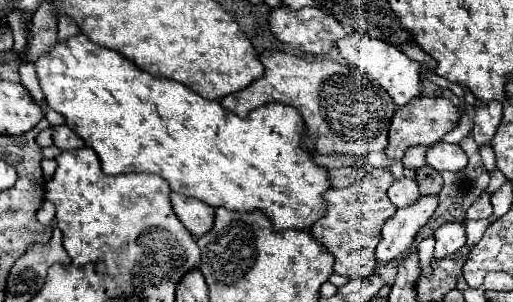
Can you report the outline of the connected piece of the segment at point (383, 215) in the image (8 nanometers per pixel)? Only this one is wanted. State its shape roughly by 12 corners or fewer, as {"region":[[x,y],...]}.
{"region":[[379,167],[325,191],[311,233],[335,273],[374,272],[382,227],[397,211]]}

